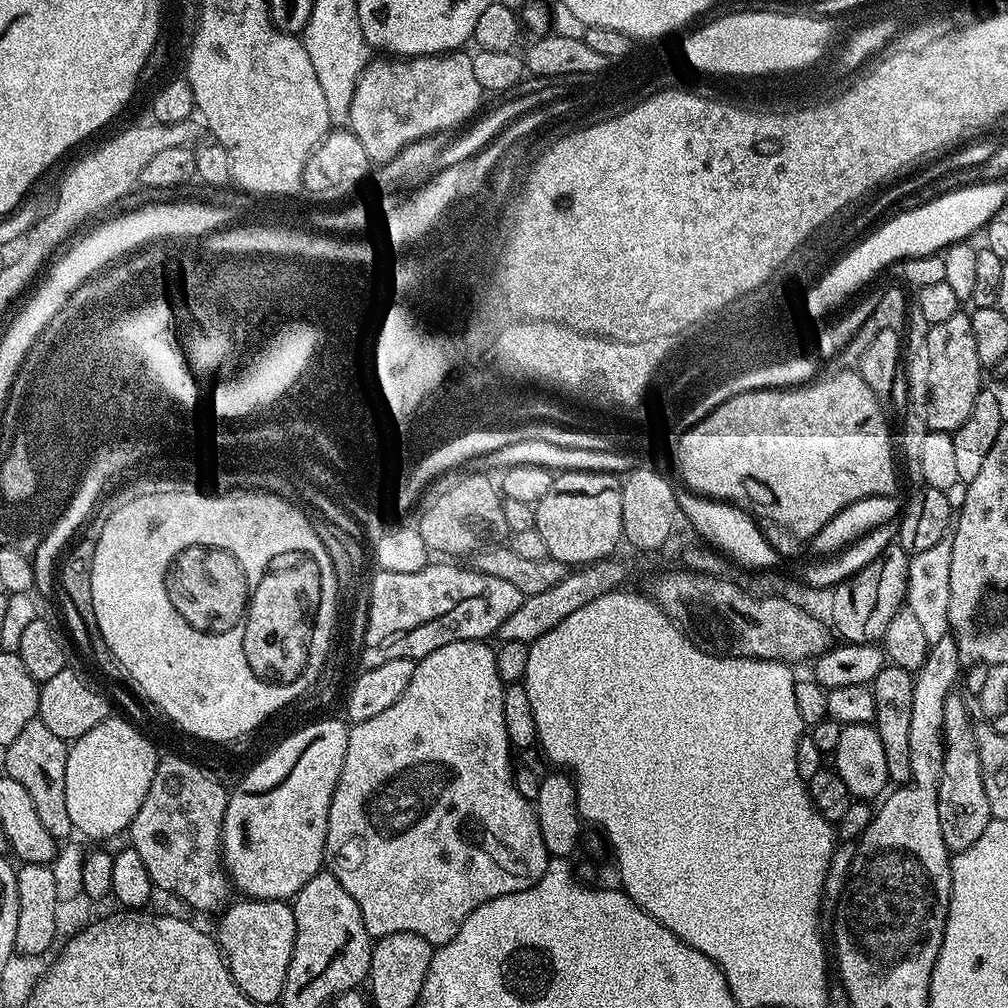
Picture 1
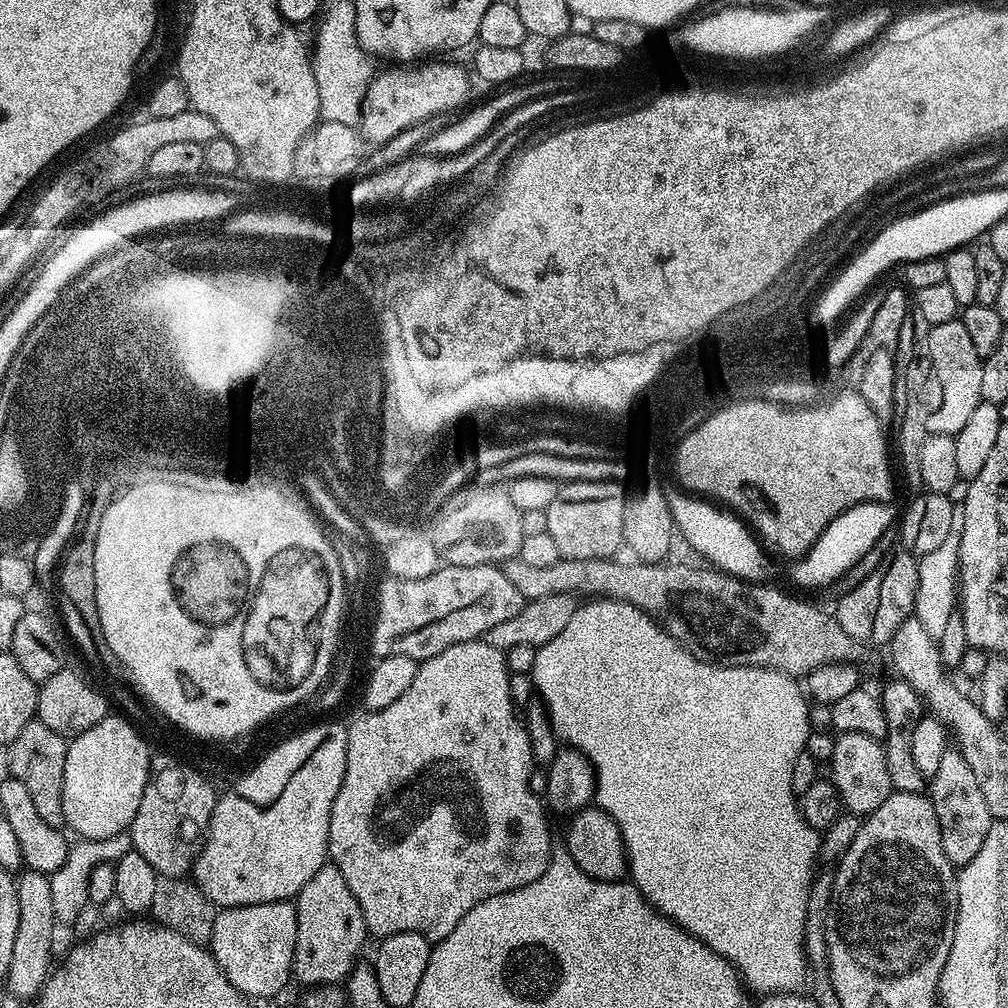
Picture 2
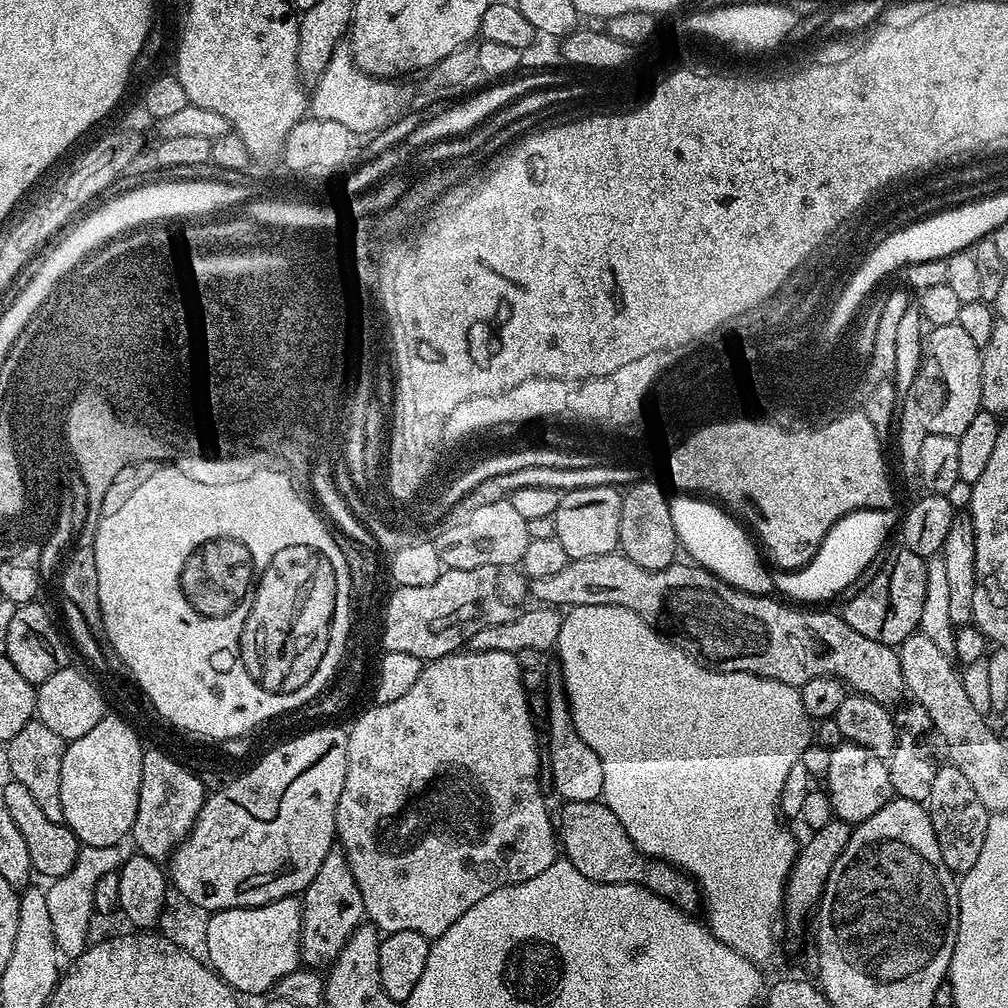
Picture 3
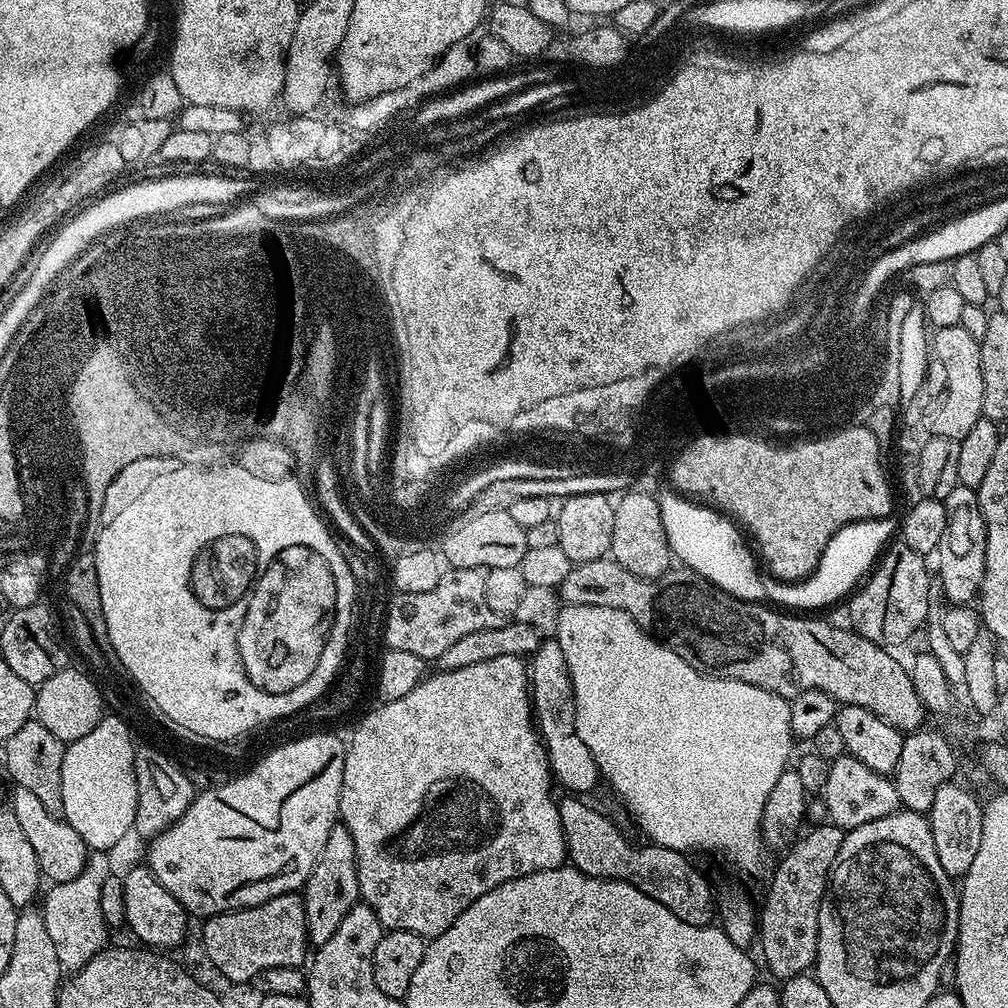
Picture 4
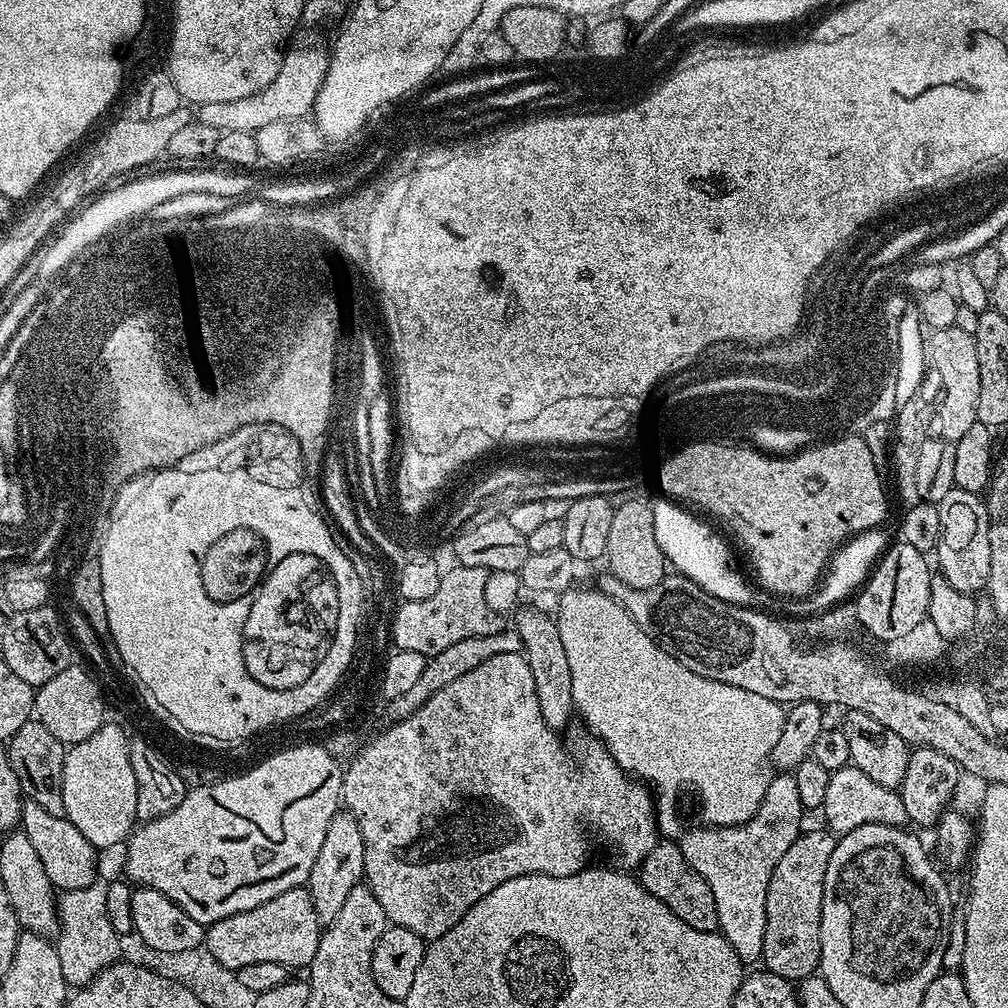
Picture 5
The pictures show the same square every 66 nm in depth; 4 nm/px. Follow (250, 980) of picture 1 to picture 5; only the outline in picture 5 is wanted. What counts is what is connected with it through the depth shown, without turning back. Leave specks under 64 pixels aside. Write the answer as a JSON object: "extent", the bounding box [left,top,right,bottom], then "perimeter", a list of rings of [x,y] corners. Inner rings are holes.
{"extent":[203,886,321,970],"perimeter":[[[301,886],[278,894],[278,898],[270,898],[270,902],[262,902],[262,906],[254,906],[254,910],[242,910],[242,914],[234,914],[230,918],[222,918],[207,925],[203,947],[218,958],[222,966],[233,970],[252,966],[254,962],[282,962],[282,966],[289,970],[304,970],[312,963],[314,954],[318,954],[321,931],[320,919],[314,914],[314,902],[310,902],[307,887]]]}

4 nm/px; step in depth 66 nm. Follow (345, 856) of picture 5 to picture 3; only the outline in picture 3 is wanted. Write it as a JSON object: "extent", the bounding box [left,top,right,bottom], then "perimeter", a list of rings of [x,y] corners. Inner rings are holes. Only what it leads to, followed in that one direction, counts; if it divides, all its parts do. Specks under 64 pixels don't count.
{"extent":[300,850,365,970],"perimeter":[[[333,850],[326,854],[326,858],[322,858],[318,874],[314,874],[310,886],[306,886],[302,893],[300,913],[300,959],[313,970],[327,969],[334,958],[338,958],[342,946],[346,946],[346,938],[350,938],[350,934],[354,934],[354,930],[365,919],[362,894],[358,894],[358,882],[354,882],[354,874],[350,874],[348,859],[343,851]]]}

